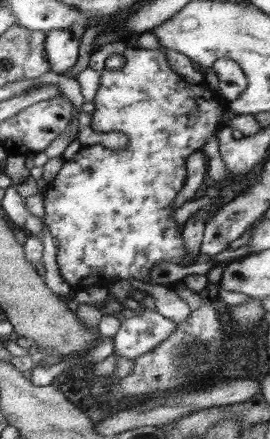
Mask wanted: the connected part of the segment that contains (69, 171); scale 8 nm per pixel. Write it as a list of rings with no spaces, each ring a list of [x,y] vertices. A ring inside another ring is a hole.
[[[113,42],[94,52],[89,60],[88,67],[97,70],[100,76],[92,102],[96,108],[91,114],[91,128],[103,133],[119,131],[125,136],[125,144],[115,150],[103,145],[84,146],[71,160],[63,163],[56,178],[44,190],[44,224],[56,238],[56,261],[61,278],[74,292],[90,285],[106,286],[108,282],[127,278],[135,278],[142,284],[156,264],[190,264],[185,258],[183,228],[175,223],[171,206],[185,184],[186,158],[221,128],[220,115],[231,105],[211,91],[205,82],[191,84],[183,80],[170,67],[165,49],[164,52],[135,50]],[[119,53],[125,58],[123,67],[115,71],[106,69],[105,60]]]

